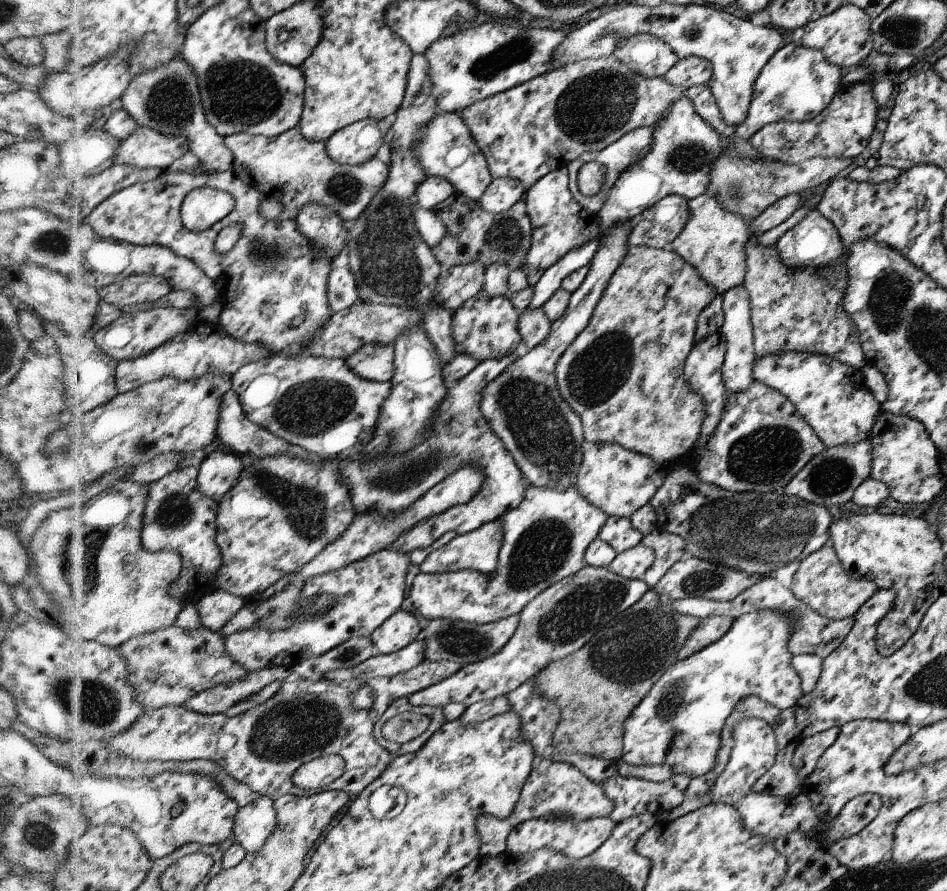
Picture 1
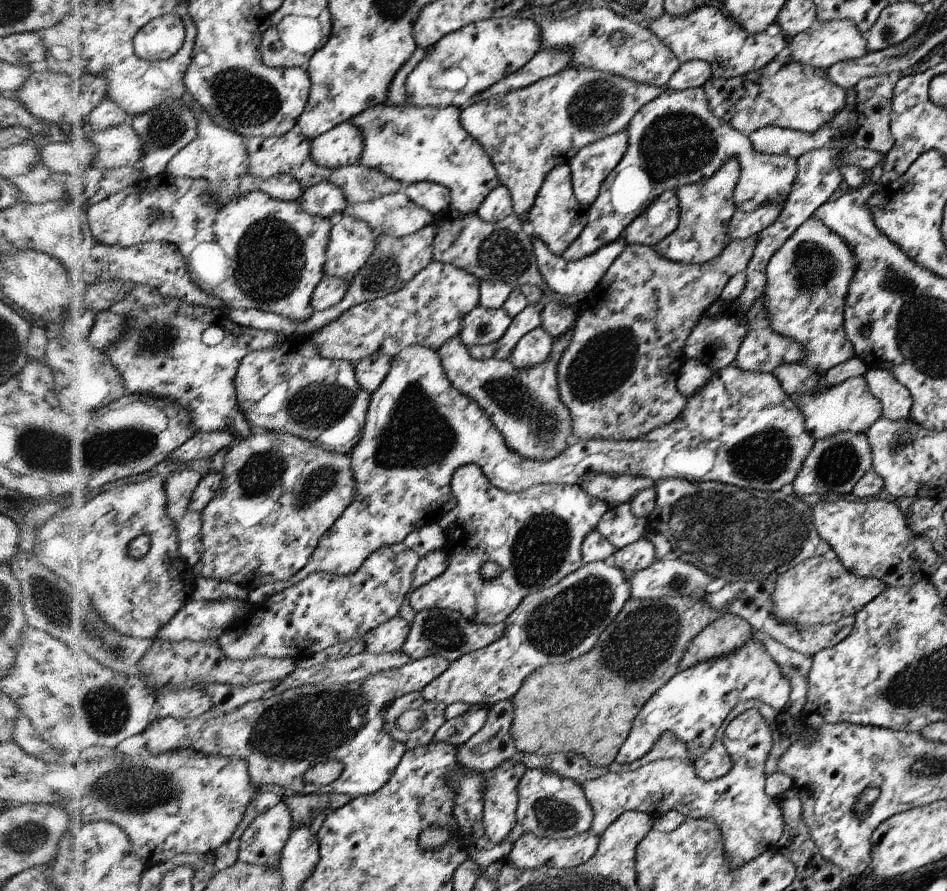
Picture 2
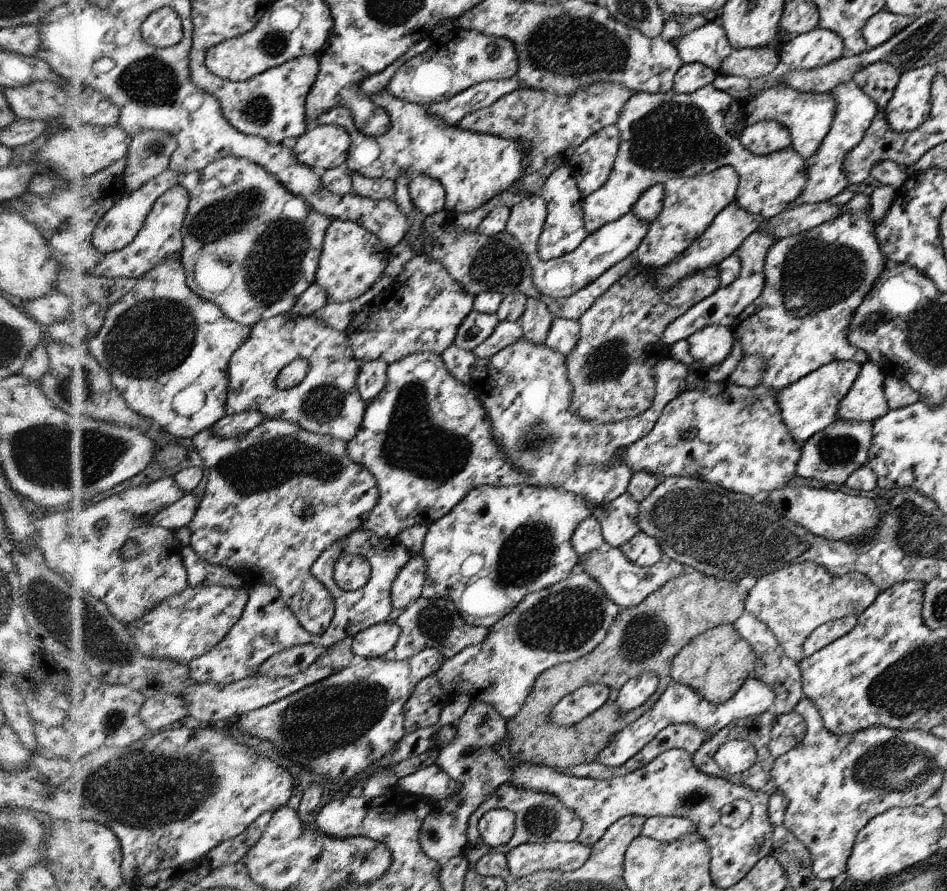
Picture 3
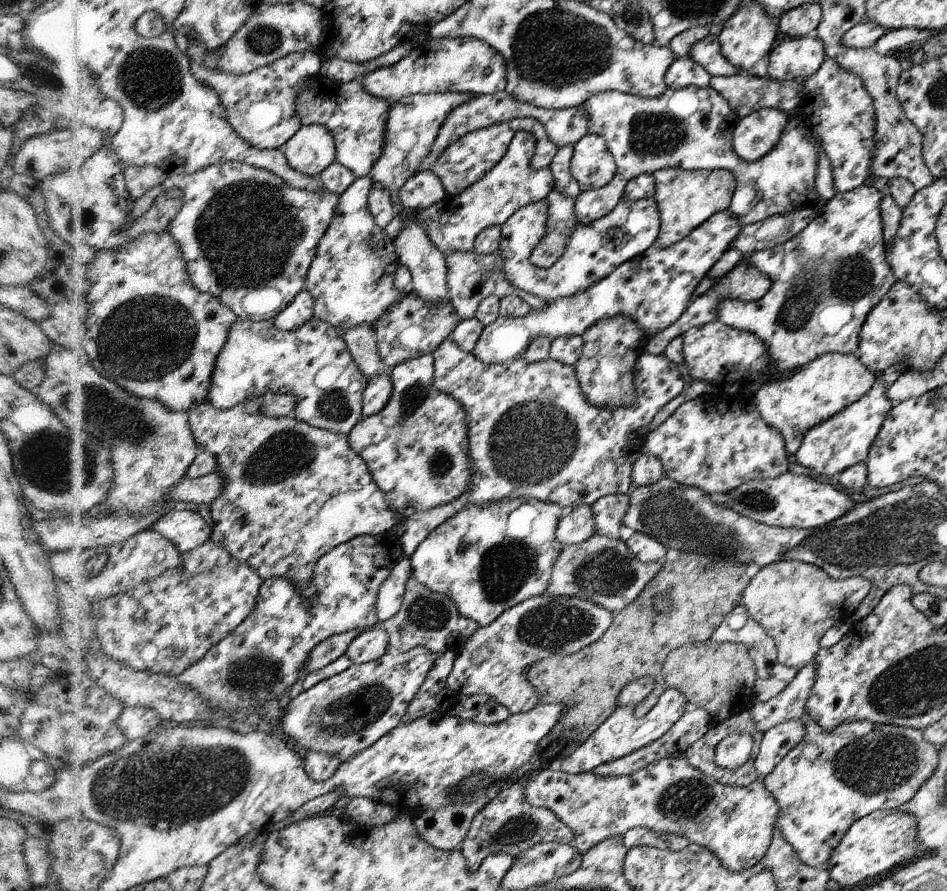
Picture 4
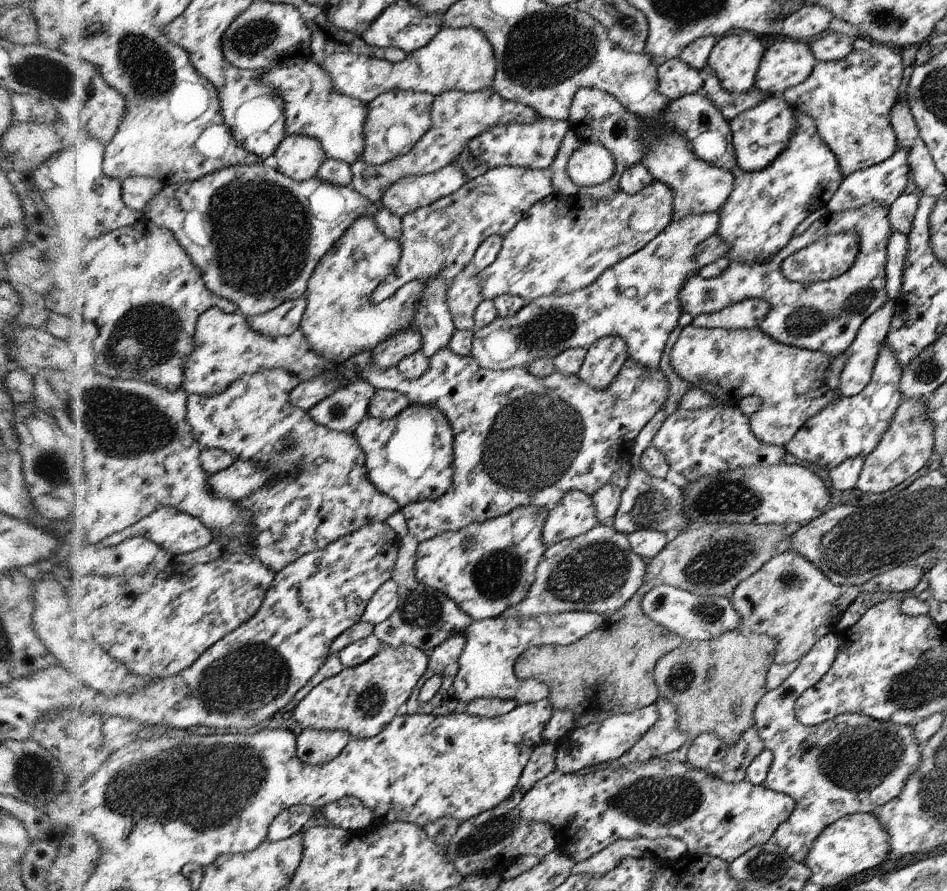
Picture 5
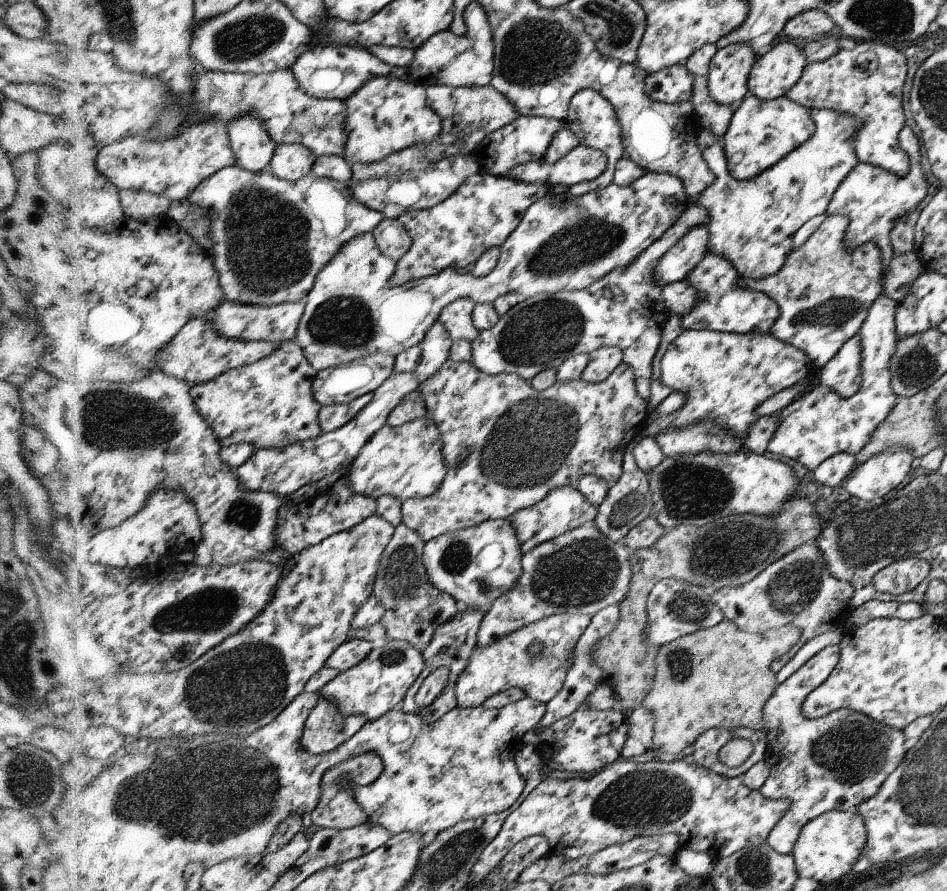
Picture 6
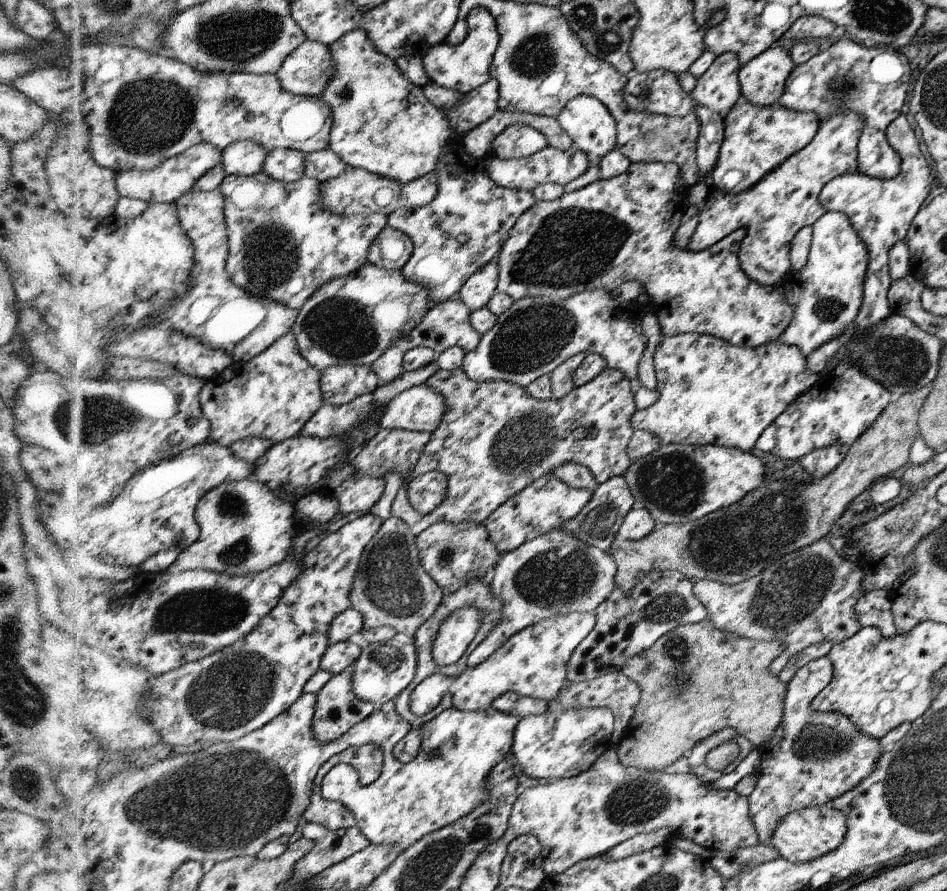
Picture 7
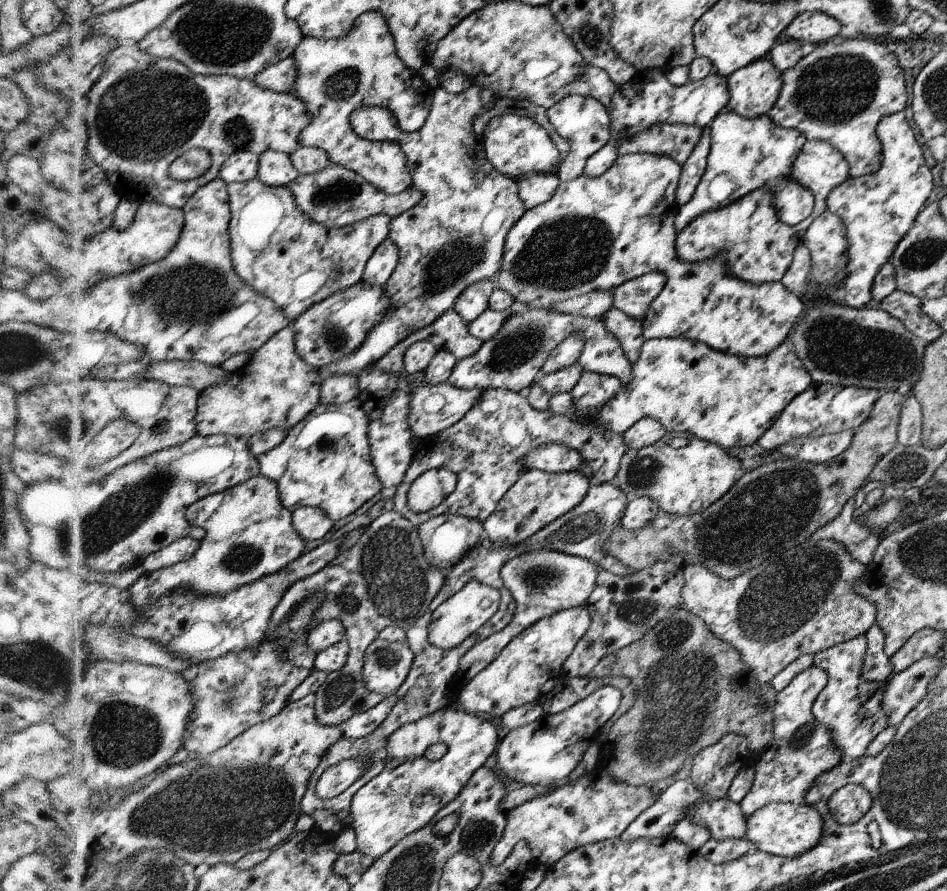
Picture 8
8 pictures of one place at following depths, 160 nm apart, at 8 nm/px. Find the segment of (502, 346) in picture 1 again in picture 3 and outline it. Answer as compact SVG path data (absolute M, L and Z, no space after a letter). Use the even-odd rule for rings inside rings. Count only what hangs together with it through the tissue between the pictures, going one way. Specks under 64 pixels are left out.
M472 309L458 327L455 341L458 349L474 351L479 344L496 332L500 324L496 313L481 313Z

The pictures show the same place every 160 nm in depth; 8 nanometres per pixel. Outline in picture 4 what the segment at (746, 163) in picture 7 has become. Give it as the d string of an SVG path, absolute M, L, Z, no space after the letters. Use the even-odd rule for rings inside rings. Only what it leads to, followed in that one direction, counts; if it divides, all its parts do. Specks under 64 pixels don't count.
M764 107L755 110L752 114L738 120L738 126L733 135L734 150L745 161L760 160L778 146L788 124L790 124L790 114L784 112L783 109Z

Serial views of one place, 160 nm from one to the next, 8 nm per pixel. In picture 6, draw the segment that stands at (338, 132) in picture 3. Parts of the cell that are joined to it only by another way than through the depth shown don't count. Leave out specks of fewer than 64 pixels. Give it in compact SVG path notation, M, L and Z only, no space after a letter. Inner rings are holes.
M302 143L283 144L276 151L270 170L280 178L297 181L312 174L319 156Z

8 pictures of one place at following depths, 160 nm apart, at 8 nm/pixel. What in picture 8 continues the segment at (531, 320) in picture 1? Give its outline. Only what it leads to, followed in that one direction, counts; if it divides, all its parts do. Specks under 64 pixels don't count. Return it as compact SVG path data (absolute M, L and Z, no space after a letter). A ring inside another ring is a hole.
M586 370L579 383L571 390L571 408L575 415L564 416L556 414L550 407L546 410L535 409L525 395L525 392L514 392L507 388L487 388L478 397L475 405L458 421L439 432L437 436L431 439L419 438L418 446L415 448L414 458L411 466L406 472L401 486L395 492L393 510L407 517L413 525L418 528L423 522L440 515L462 515L481 522L494 514L496 507L503 500L510 488L519 482L520 475L525 468L524 459L533 449L538 449L547 443L563 444L569 449L575 450L582 455L584 461L590 465L592 476L598 482L612 482L619 472L620 464L624 459L624 454L628 451L628 444L624 440L624 433L612 432L610 429L603 429L596 425L599 424L596 416L596 410L608 405L623 387L621 380L617 376L603 373L596 373L594 370ZM431 469L450 469L457 476L457 485L454 492L442 504L431 508L425 513L415 513L409 508L406 501L406 494L410 487L414 485L415 479L418 479L423 472Z

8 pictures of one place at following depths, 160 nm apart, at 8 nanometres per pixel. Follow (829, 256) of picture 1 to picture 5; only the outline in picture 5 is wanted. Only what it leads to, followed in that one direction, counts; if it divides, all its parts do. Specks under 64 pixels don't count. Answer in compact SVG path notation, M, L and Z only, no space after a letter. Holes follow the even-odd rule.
M868 201L856 208L828 211L802 234L795 234L782 249L763 261L739 258L731 261L718 276L705 279L696 274L680 292L686 319L715 313L743 300L760 299L769 304L769 309L757 327L774 340L830 356L846 352L855 342L864 322L889 299L885 271L887 244L891 235L888 213L889 206L884 201ZM840 233L852 233L858 245L855 261L841 276L807 285L788 280L782 274L785 258L822 237Z

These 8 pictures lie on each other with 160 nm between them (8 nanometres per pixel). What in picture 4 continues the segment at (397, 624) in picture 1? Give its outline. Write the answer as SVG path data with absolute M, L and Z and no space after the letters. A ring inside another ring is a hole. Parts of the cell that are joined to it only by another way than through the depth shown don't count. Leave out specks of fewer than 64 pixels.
M377 626L356 635L348 645L345 655L359 665L378 660L388 650L390 650L388 633Z

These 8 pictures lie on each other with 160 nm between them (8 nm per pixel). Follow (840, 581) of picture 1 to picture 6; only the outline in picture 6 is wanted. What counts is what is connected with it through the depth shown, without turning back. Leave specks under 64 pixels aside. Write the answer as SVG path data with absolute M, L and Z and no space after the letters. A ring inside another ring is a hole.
M813 541L801 544L794 551L782 556L747 584L708 590L711 599L723 610L726 620L747 633L766 634L786 625L800 629L799 641L771 664L775 673L782 670L808 640L835 631L840 624L846 622L854 592L849 582L840 582L831 575L819 545ZM900 559L879 571L872 584L884 597L892 598L914 590L928 576L928 572L930 563L926 559Z

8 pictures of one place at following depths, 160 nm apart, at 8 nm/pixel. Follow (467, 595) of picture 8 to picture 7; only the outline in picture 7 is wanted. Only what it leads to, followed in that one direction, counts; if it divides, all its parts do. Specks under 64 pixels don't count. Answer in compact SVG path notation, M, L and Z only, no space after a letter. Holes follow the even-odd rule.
M474 606L454 610L442 624L432 648L436 664L452 665L458 662L476 636L482 622L482 614Z

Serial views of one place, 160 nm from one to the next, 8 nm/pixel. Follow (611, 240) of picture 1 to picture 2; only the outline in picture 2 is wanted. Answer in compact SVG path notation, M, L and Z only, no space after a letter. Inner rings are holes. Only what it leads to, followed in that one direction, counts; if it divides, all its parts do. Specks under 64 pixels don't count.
M533 234L531 237L533 238L533 249L537 258L537 265L547 288L561 297L568 298L569 296L582 294L589 297L627 246L615 241L599 248L594 255L585 256L578 261L565 261L562 256L554 254L541 240L536 239ZM575 324L565 335L559 336L554 340L554 346L550 351L549 357L541 363L531 367L516 368L510 360L505 361L486 359L476 360L470 353L469 348L461 342L458 335L446 340L437 349L443 363L443 372L456 389L464 393L470 400L475 401L487 413L487 417L495 424L495 427L503 433L507 446L516 454L525 459L533 461L551 461L557 456L562 455L569 447L569 437L574 434L573 418L567 405L563 403L559 392L559 381L557 368L563 352L567 350L573 339Z

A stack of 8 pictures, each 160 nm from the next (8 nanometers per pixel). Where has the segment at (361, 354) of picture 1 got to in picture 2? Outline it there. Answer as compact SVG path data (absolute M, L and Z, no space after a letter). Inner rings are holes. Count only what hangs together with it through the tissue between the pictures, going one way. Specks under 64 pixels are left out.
M373 354L359 360L355 365L355 375L365 391L374 394L382 386L391 370L392 357Z

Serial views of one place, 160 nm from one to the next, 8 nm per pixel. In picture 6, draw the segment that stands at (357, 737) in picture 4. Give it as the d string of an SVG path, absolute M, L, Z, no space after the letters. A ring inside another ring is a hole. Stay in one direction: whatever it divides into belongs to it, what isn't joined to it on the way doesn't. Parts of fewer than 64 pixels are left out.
M388 640L385 646L372 649L366 659L341 672L320 690L321 700L333 703L344 716L362 715L367 721L380 719L402 703L407 690L416 682L424 659L421 650L408 641Z

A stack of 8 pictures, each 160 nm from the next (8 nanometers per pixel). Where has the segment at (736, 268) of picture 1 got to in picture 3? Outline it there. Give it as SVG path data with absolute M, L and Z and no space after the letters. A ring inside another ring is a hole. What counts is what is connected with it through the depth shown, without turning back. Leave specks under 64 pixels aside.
M730 165L719 171L704 173L704 176L680 177L664 183L662 212L651 222L646 238L636 248L634 257L644 266L661 269L682 257L691 245L700 239L730 204L738 198L740 176Z

